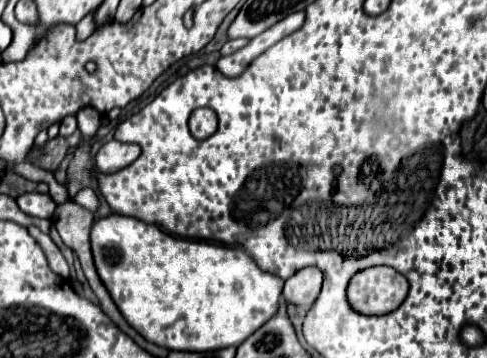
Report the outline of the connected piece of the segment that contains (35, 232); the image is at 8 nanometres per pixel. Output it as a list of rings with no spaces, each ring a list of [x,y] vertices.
[[[30,226],[28,231],[34,239],[37,239],[37,243],[41,245],[41,249],[45,251],[51,271],[57,273],[57,275],[61,275],[61,277],[65,277],[65,279],[69,279],[69,265],[67,265],[65,257],[61,255],[59,247],[51,241],[51,237],[49,237],[47,233],[43,233],[43,231],[36,226]]]

